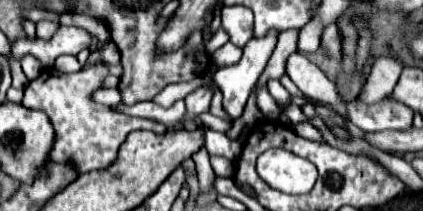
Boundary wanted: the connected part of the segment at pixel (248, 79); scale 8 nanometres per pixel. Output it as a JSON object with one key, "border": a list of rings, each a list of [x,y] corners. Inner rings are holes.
{"border":[[[269,29],[263,37],[253,37],[243,47],[243,57],[239,59],[239,63],[223,67],[215,73],[213,81],[219,85],[223,93],[223,109],[233,119],[239,119],[243,115],[247,97],[277,45],[277,35],[279,31]]]}

